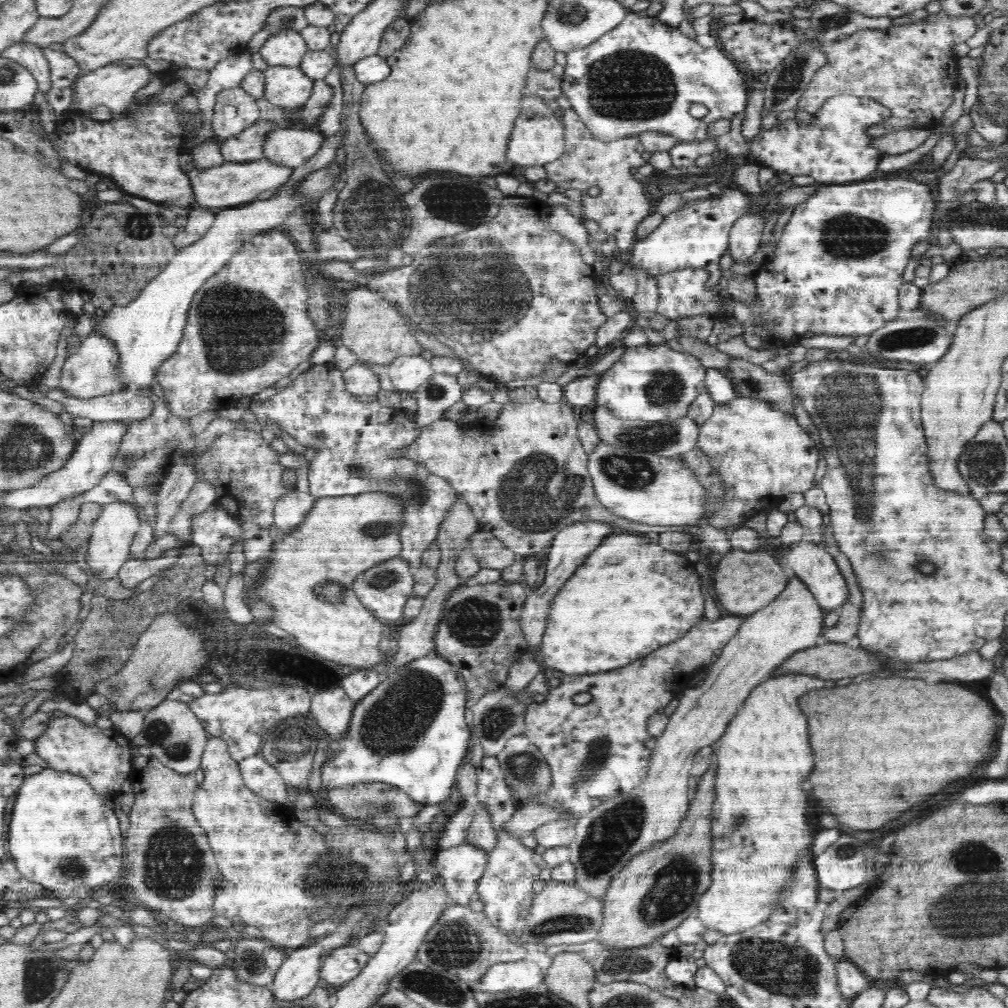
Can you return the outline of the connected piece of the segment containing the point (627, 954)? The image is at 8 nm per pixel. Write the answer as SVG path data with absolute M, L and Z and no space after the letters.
M598 940L581 944L562 944L554 946L546 950L546 956L554 958L560 952L574 952L579 956L584 957L595 970L595 982L598 984L610 984L610 982L620 981L636 981L642 982L654 990L658 990L662 995L680 1000L684 997L686 987L674 983L673 980L668 978L665 973L665 968L668 962L673 958L679 958L678 948L664 948L658 942L654 941L648 946L642 948L626 948L626 950L617 950L616 948L607 948L600 944Z

